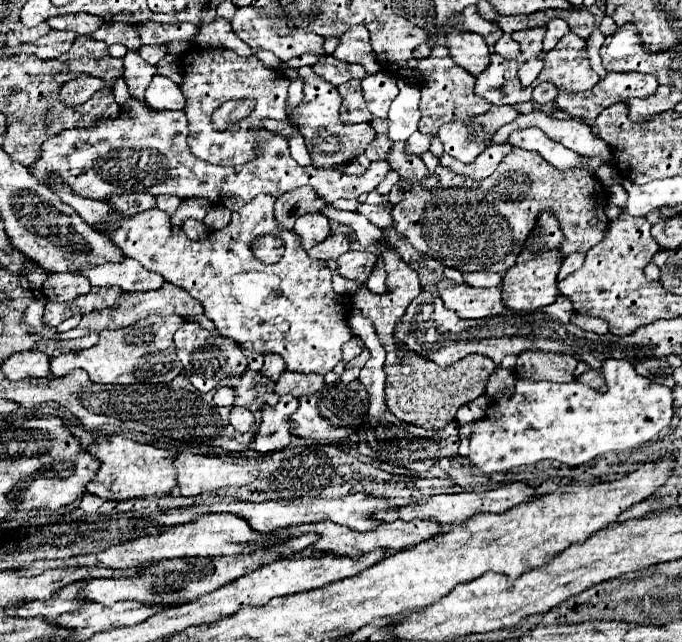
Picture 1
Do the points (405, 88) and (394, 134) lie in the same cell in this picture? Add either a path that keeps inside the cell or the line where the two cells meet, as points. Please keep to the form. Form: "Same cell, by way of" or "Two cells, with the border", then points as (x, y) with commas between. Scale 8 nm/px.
Same cell, by way of (399, 111)

